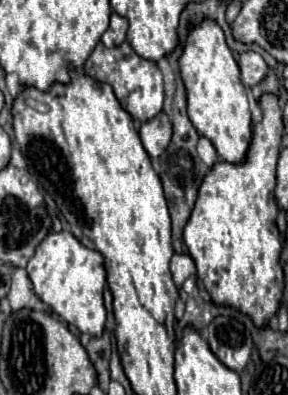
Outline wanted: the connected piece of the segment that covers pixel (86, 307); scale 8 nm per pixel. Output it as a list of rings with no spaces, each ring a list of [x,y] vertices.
[[[70,231],[48,233],[44,243],[36,249],[34,257],[28,261],[26,273],[32,281],[36,297],[46,305],[46,309],[68,325],[76,327],[78,333],[88,333],[100,337],[104,333],[106,309],[102,303],[102,291],[106,285],[104,259],[98,251],[86,249]]]

